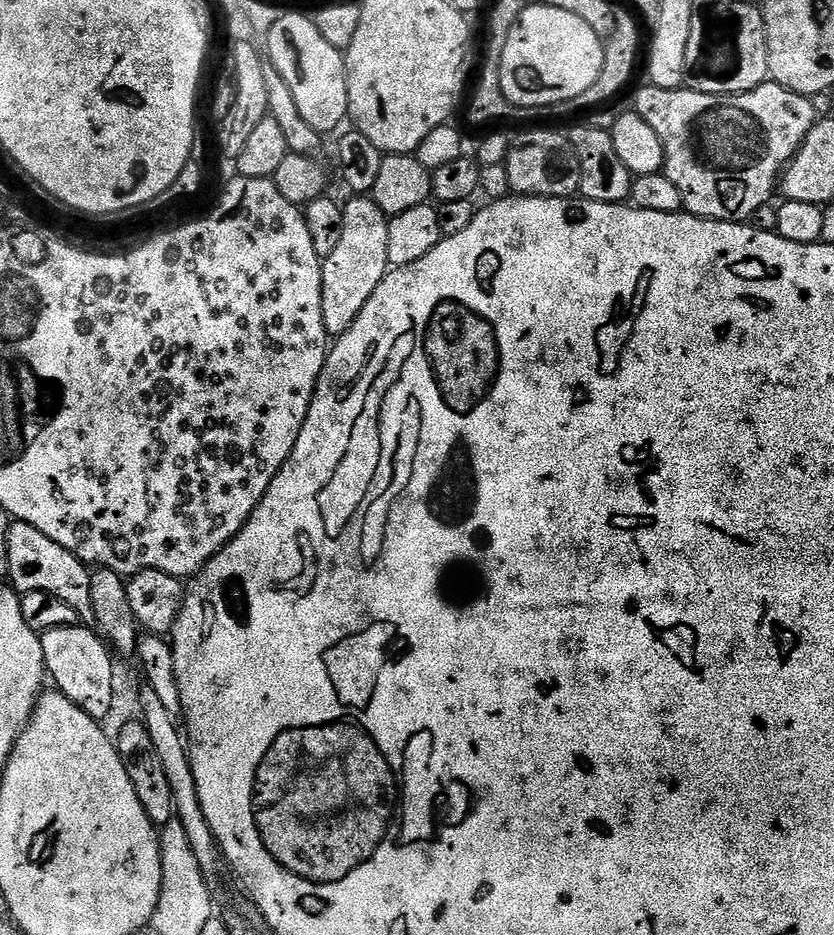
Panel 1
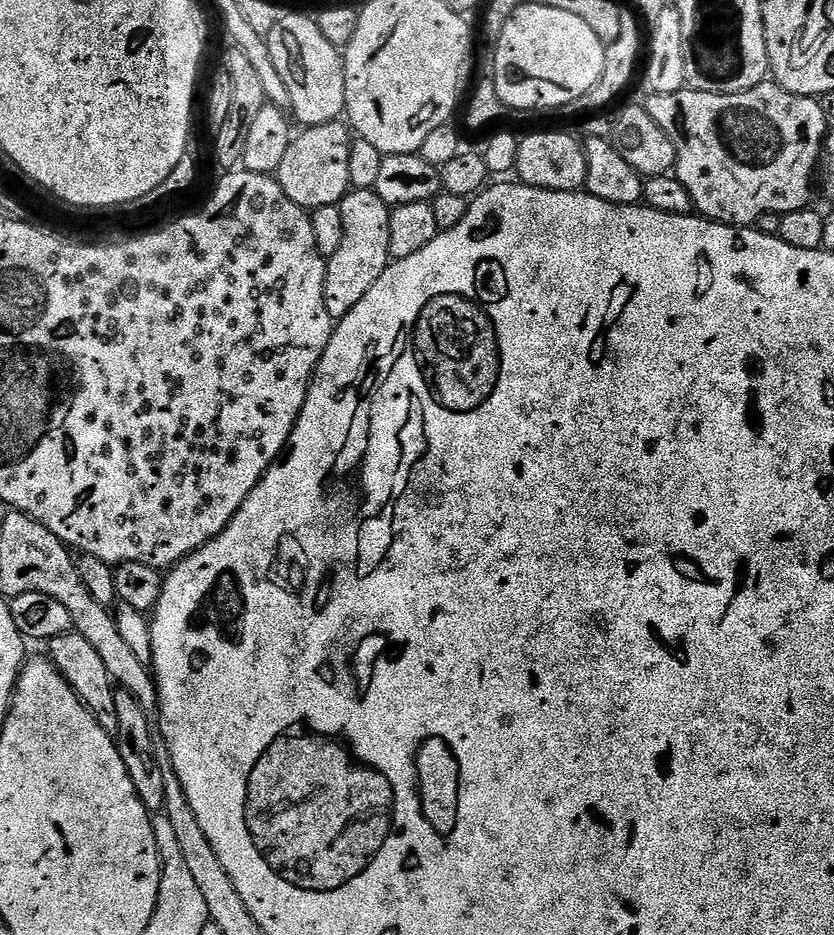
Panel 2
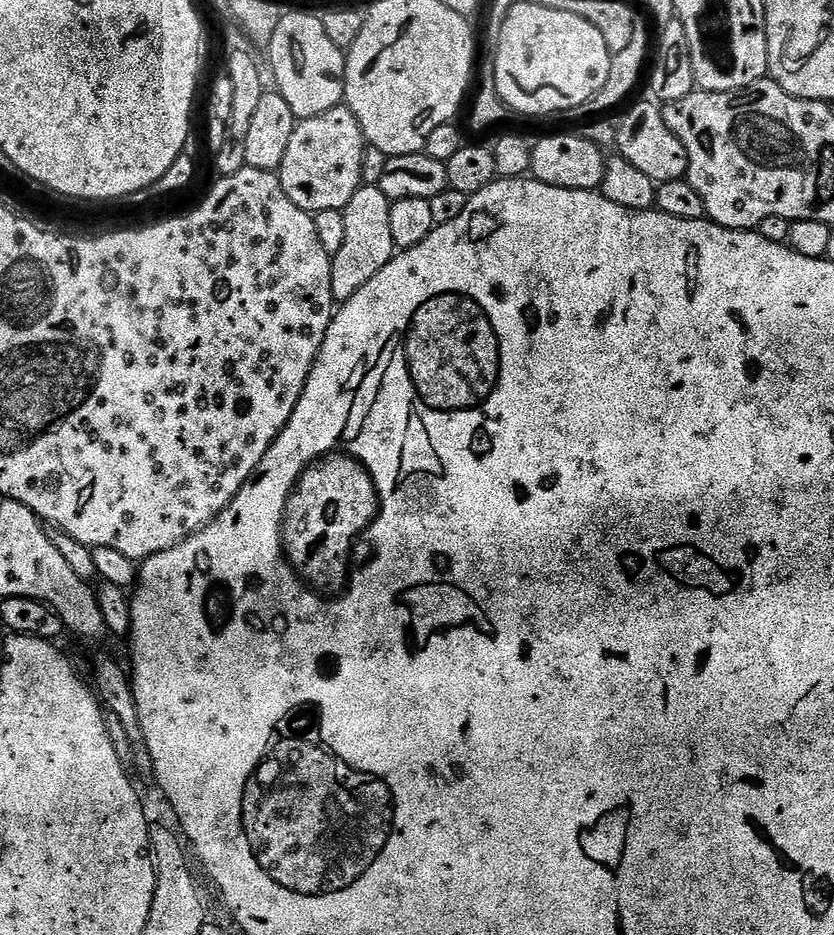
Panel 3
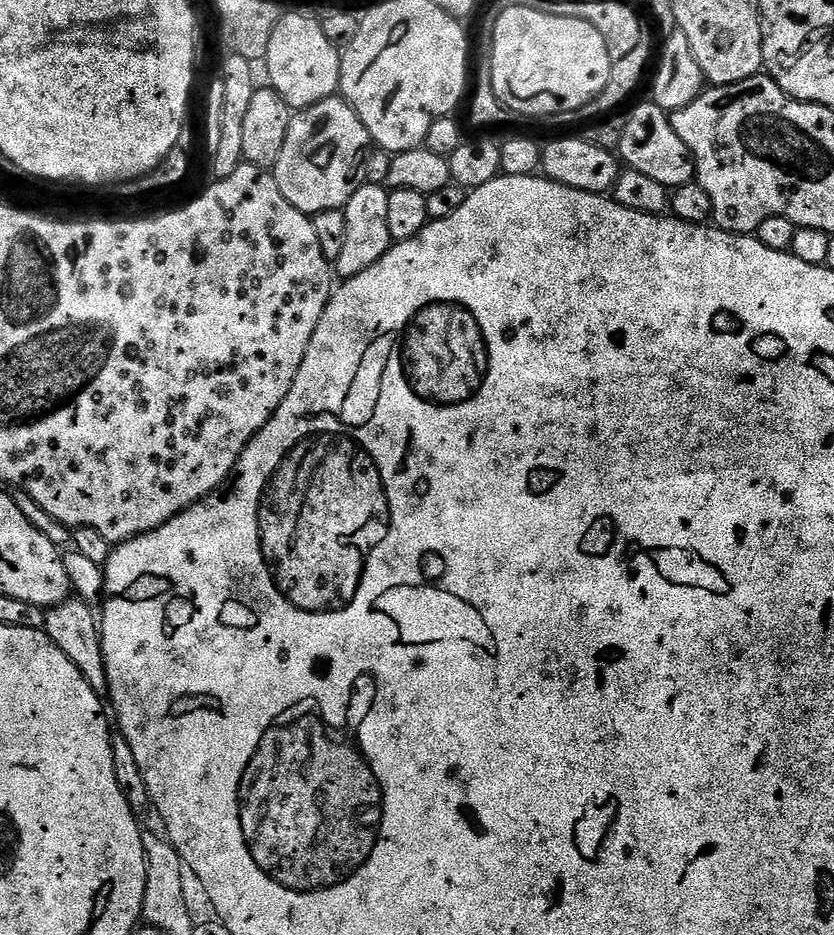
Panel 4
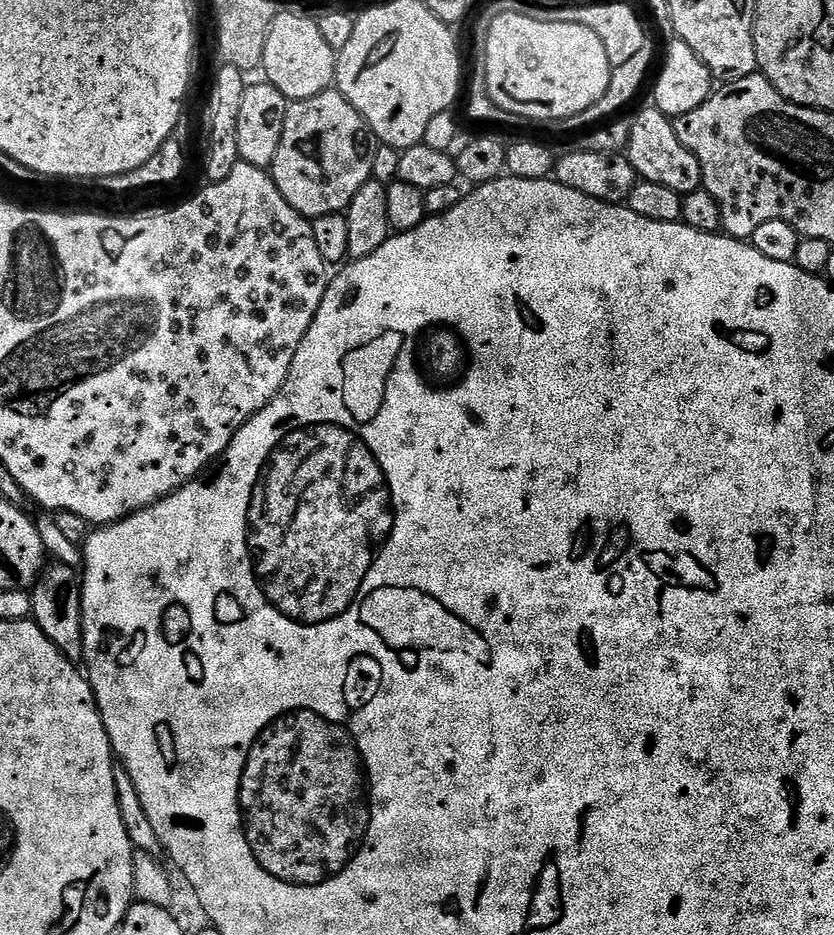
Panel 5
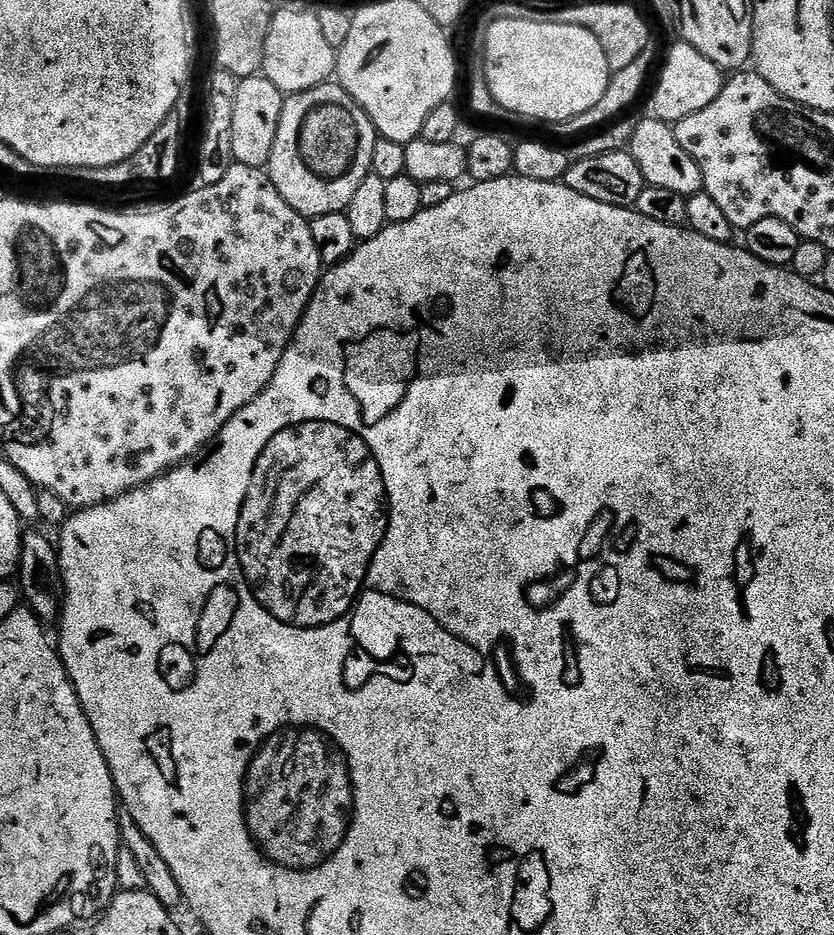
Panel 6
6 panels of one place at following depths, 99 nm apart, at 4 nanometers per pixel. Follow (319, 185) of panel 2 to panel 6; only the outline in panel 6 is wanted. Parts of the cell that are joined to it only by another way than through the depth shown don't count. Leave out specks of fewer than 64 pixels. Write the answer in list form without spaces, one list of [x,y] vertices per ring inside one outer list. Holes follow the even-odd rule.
[[[339,83],[319,84],[285,99],[266,171],[278,194],[305,218],[347,212],[358,186],[371,173],[376,139],[376,127]]]

